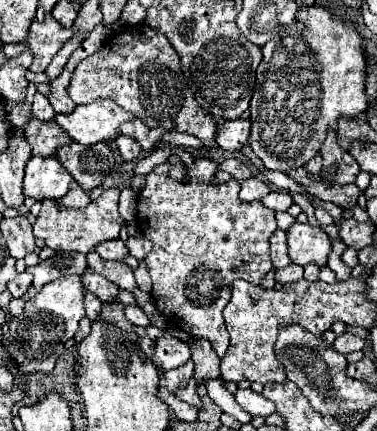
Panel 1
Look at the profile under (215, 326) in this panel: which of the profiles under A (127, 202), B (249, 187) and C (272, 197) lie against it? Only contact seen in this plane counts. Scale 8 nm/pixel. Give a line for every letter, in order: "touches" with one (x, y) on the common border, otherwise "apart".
A: touches (136, 207)
B: touches (245, 201)
C: touches (267, 207)

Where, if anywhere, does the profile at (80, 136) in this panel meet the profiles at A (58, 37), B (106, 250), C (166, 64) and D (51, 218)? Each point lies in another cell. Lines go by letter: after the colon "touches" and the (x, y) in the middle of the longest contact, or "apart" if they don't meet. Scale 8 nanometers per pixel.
A: apart
B: apart
C: touches (113, 101)
D: apart

